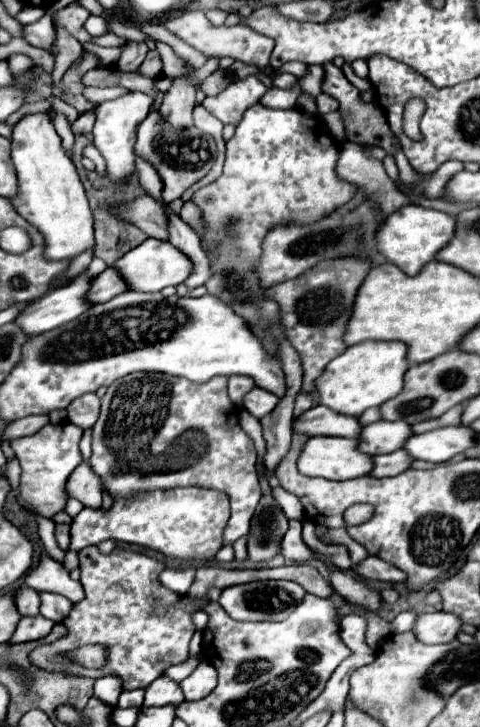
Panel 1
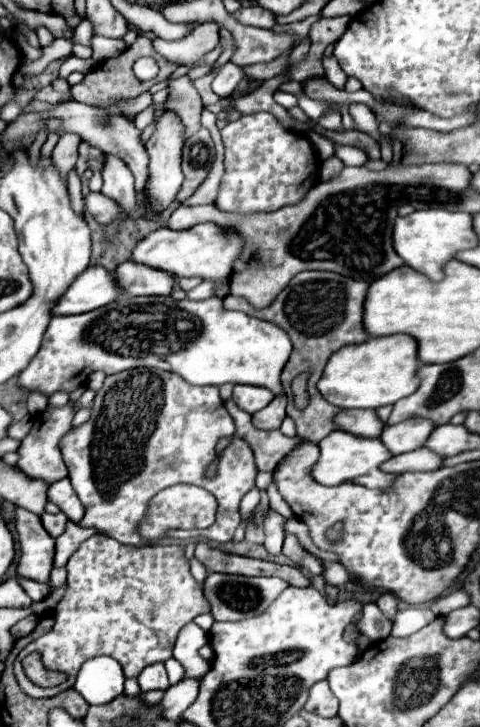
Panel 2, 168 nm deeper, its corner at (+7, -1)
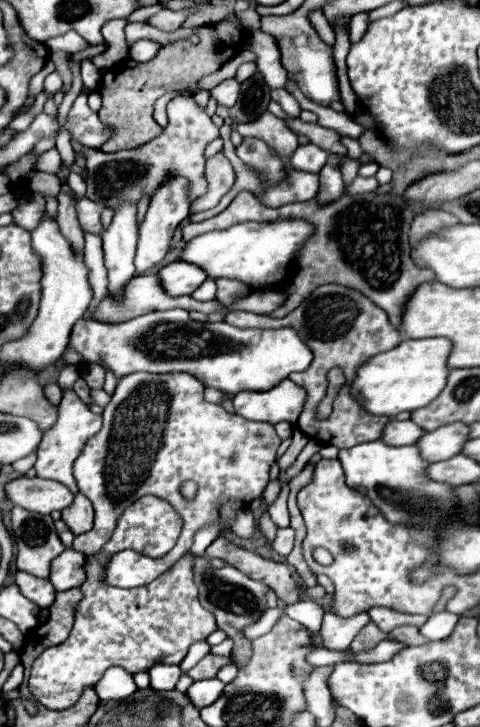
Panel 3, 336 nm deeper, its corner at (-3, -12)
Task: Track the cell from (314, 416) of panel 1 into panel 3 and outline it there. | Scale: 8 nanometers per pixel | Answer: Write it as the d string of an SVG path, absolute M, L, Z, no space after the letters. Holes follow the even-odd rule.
M390 420L390 424L386 424L380 438L386 440L386 444L390 446L406 446L406 444L414 444L422 434L424 430L418 428L412 420L406 420L406 422Z

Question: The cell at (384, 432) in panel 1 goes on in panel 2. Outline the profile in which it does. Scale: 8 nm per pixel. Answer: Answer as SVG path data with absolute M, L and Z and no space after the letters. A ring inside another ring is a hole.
M408 419L396 425L388 425L388 429L384 429L384 437L380 439L392 455L400 455L406 451L420 449L434 429L436 423L430 419Z

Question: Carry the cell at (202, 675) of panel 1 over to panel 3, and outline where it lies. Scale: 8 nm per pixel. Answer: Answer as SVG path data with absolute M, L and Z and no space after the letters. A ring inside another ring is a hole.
M200 640L200 642L194 642L192 646L190 646L190 650L188 650L188 654L186 654L186 658L182 660L182 664L180 664L180 670L182 672L188 672L188 670L192 670L206 654L210 654L210 644L206 642L206 640Z

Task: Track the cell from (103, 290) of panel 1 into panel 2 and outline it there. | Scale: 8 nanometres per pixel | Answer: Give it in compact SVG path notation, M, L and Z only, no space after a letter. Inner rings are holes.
M134 261L120 265L114 273L120 277L120 285L124 285L126 295L170 295L176 285L176 277L172 273Z

